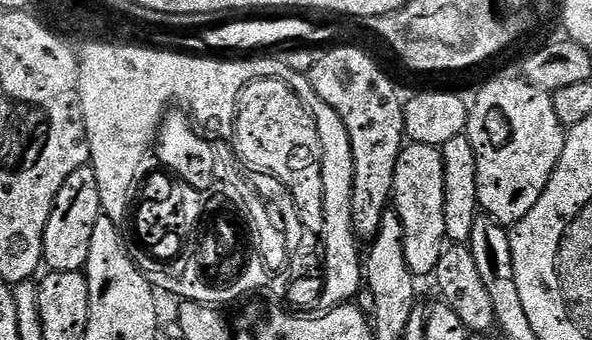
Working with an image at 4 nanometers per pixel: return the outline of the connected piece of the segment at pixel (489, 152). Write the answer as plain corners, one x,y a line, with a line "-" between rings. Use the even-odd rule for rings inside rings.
524,77
497,78
494,82
487,83
478,92
477,99
472,99
467,127
467,137
475,152
478,207
506,228
511,228
516,222
523,220
523,216
527,216
527,212
535,208
539,196
543,196
543,188
547,188
559,164
566,133
566,127
559,124
559,116
555,116
552,97
525,81

